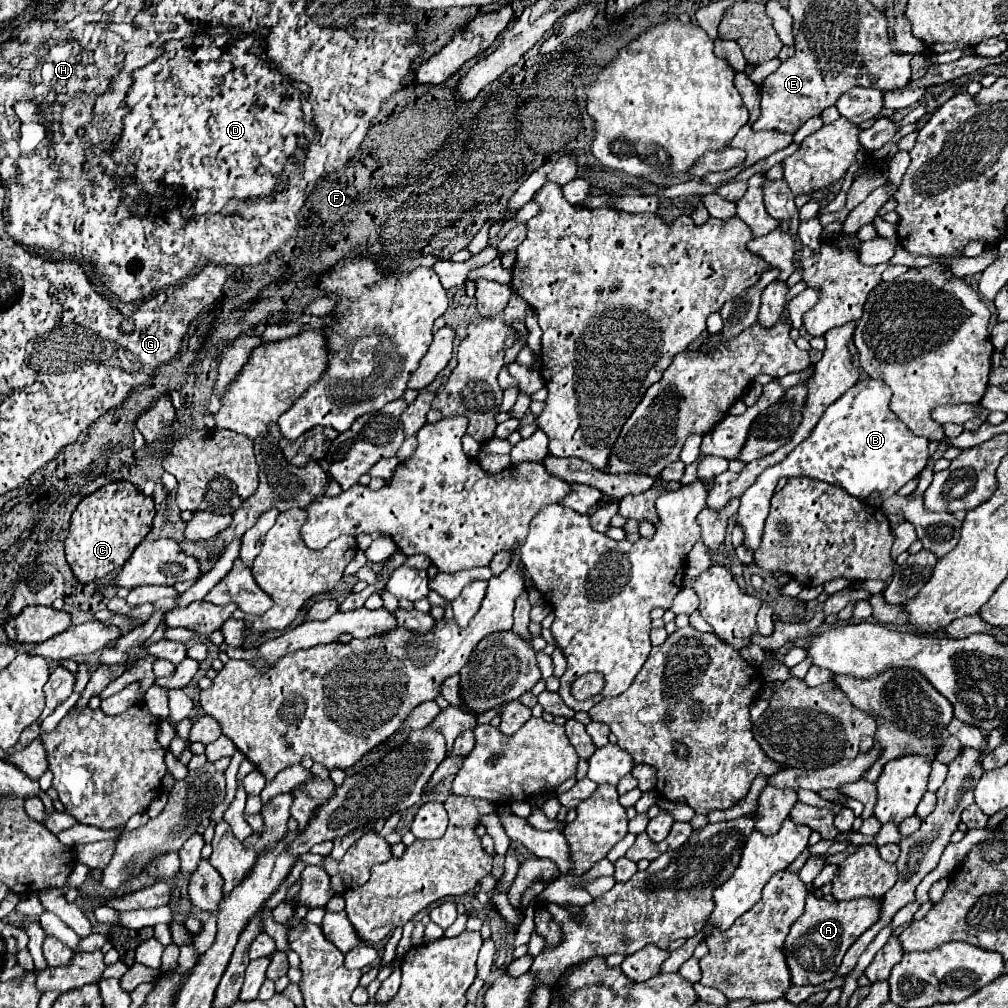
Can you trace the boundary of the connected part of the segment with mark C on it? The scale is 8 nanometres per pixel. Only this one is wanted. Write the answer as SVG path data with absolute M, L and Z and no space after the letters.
M128 481L110 483L82 499L72 513L70 533L66 539L66 561L76 579L86 585L122 569L136 545L140 545L150 533L154 515L154 499L138 493L138 489Z

